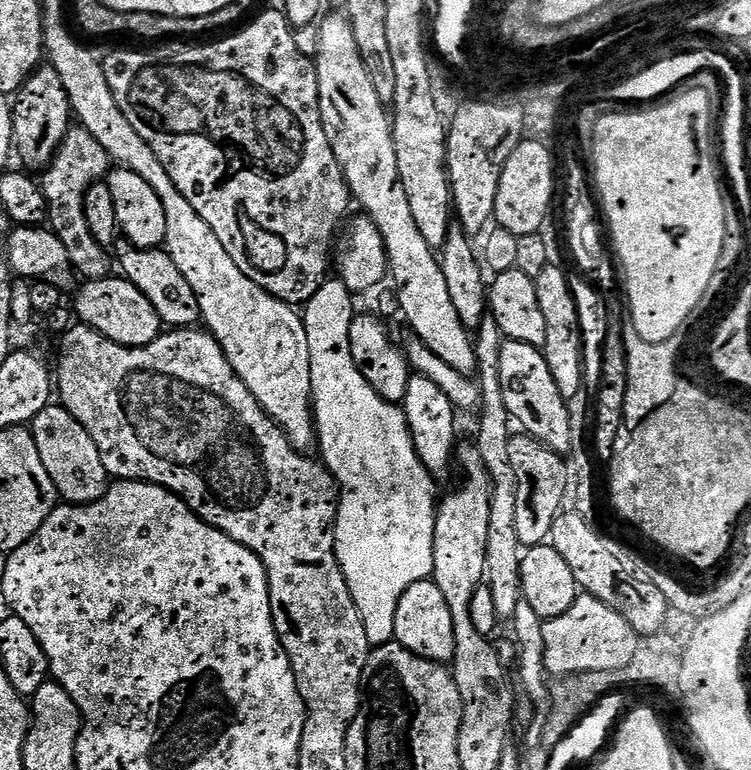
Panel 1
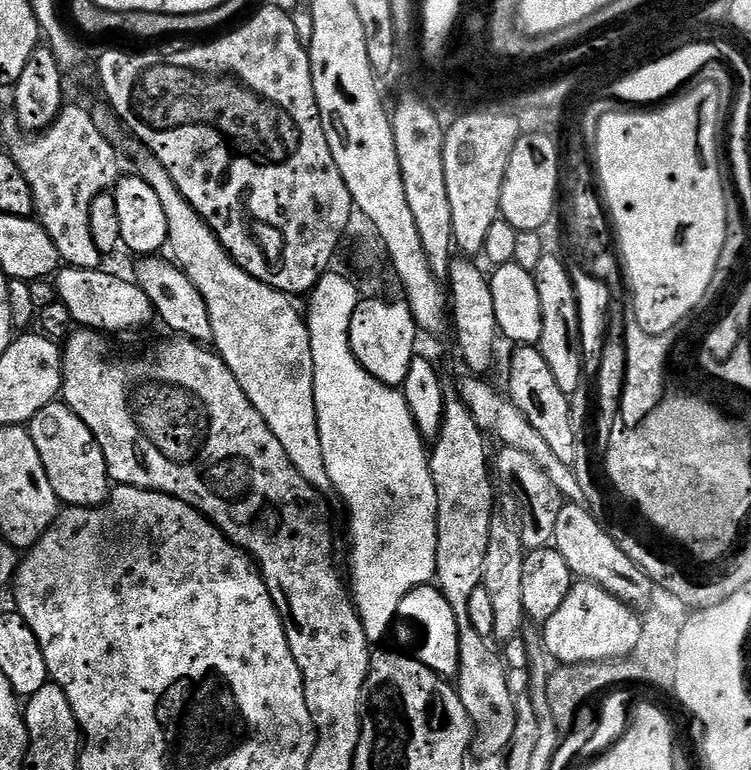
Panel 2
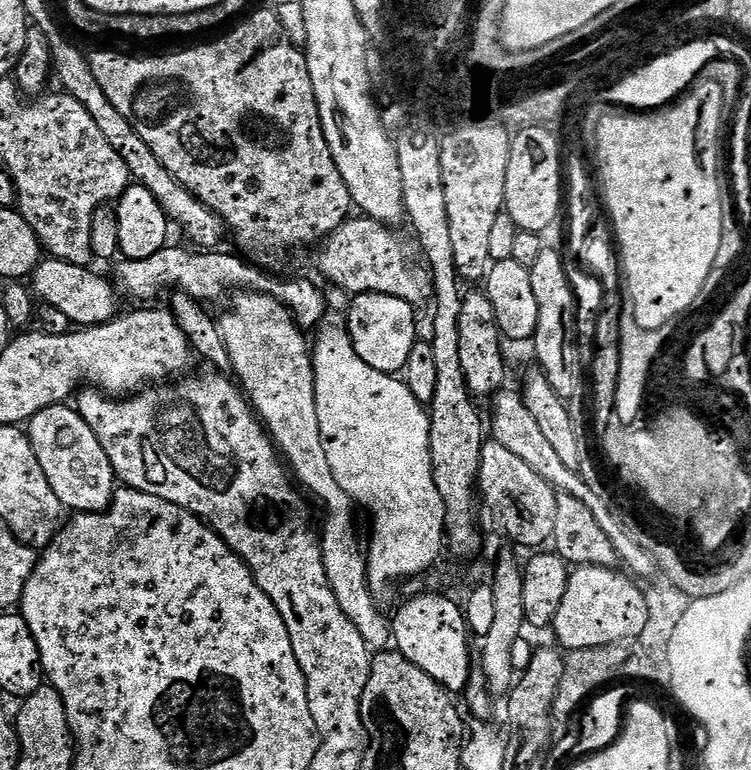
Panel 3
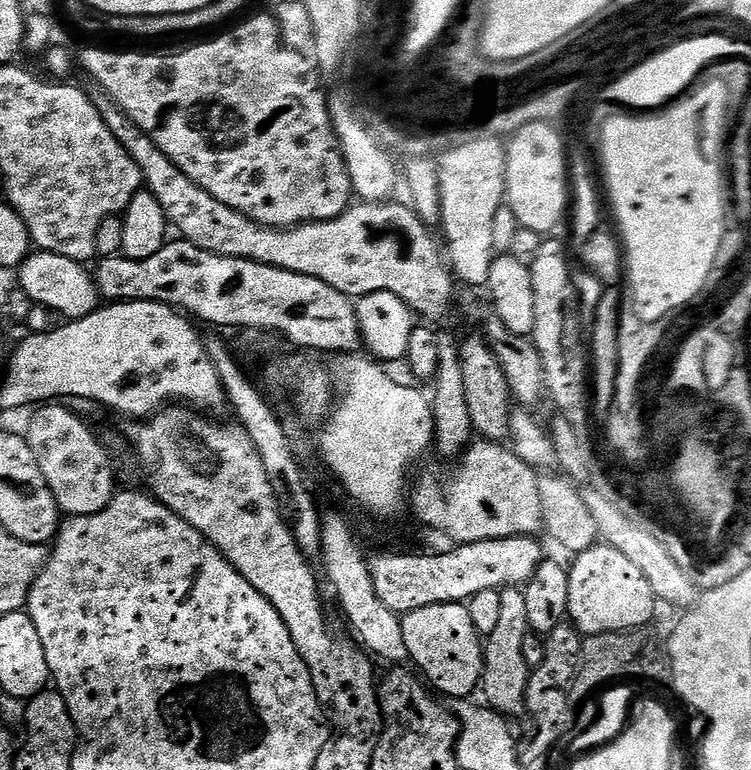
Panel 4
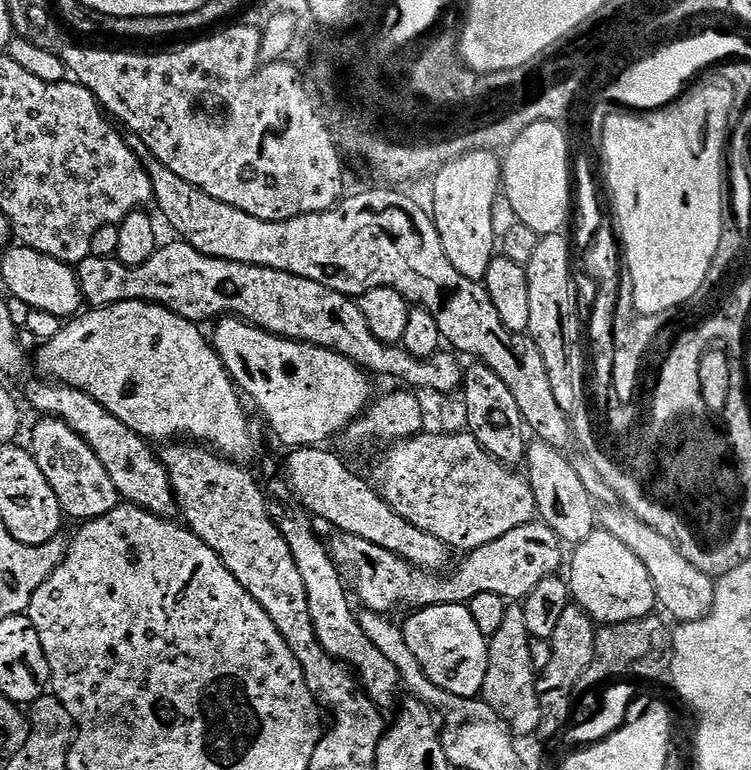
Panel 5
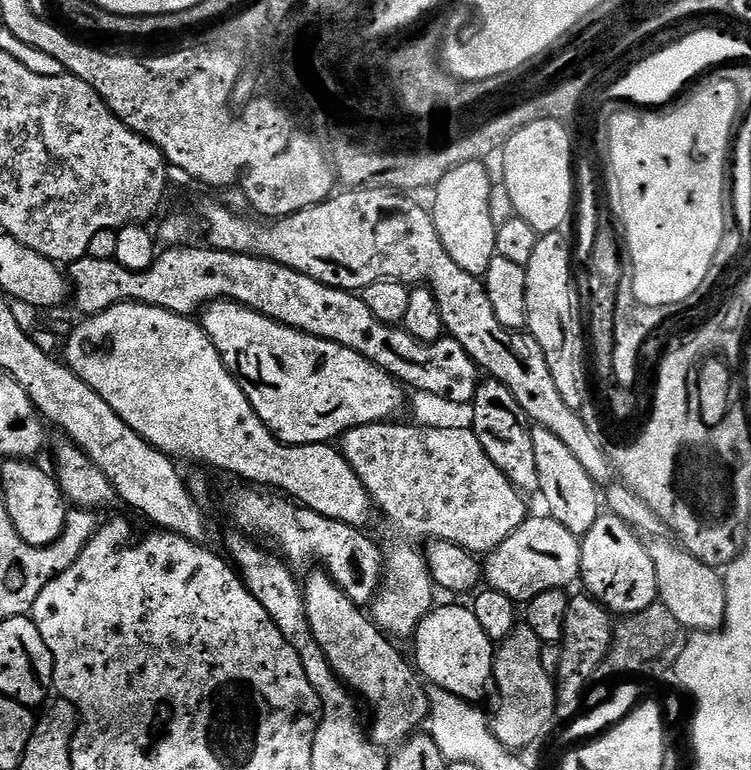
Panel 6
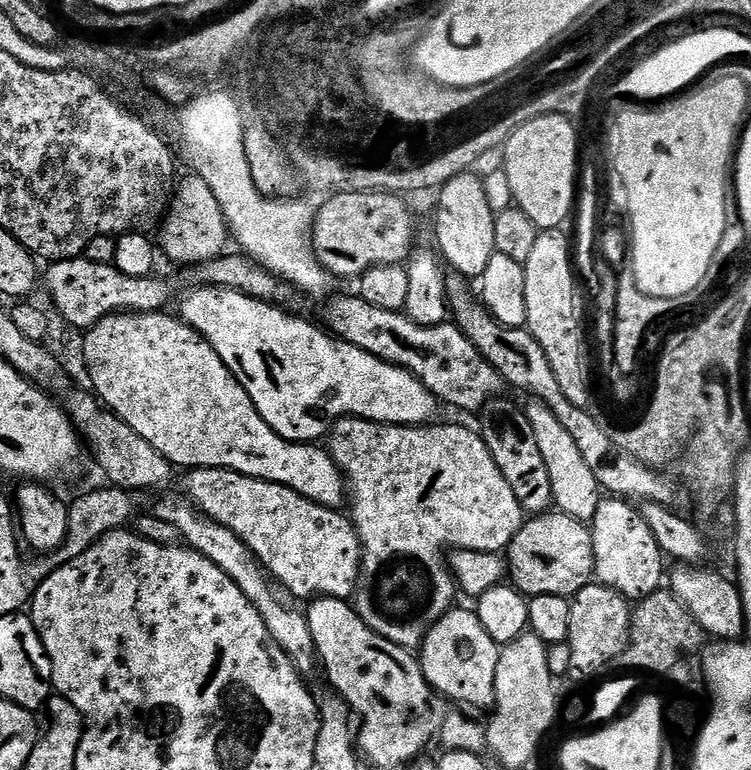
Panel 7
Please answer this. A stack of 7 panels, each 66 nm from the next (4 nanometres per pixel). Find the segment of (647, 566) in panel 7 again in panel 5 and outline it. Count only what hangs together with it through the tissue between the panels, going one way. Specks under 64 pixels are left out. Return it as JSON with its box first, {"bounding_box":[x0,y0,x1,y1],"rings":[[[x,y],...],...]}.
{"bounding_box":[570,530,657,626],"rings":[[[597,530],[592,533],[590,538],[586,538],[582,543],[575,545],[573,554],[570,556],[570,568],[572,564],[572,576],[570,575],[570,596],[575,603],[580,605],[582,610],[597,625],[607,626],[609,624],[621,624],[622,622],[634,622],[647,616],[653,615],[657,607],[656,591],[654,582],[650,578],[650,570],[642,566],[642,558],[626,546],[626,542],[618,542],[614,534],[603,530]]]}

